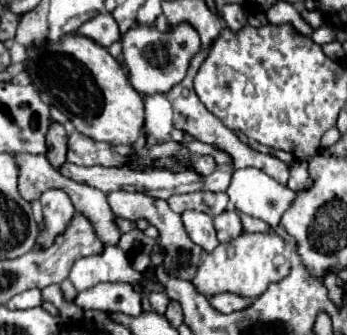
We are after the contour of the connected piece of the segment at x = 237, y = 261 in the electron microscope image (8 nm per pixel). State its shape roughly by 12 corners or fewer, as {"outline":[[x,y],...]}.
{"outline":[[242,233],[206,255],[204,297],[254,299],[290,273],[292,245]]}

